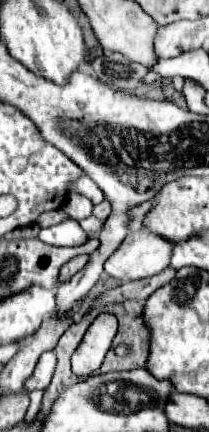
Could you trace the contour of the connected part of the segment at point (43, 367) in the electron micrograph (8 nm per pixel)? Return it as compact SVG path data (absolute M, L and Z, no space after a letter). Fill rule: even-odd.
M44 353L40 359L38 359L38 365L34 369L34 373L30 375L30 381L26 381L26 391L44 391L50 381L52 381L52 373L54 373L54 367L56 367L56 357L54 353Z

